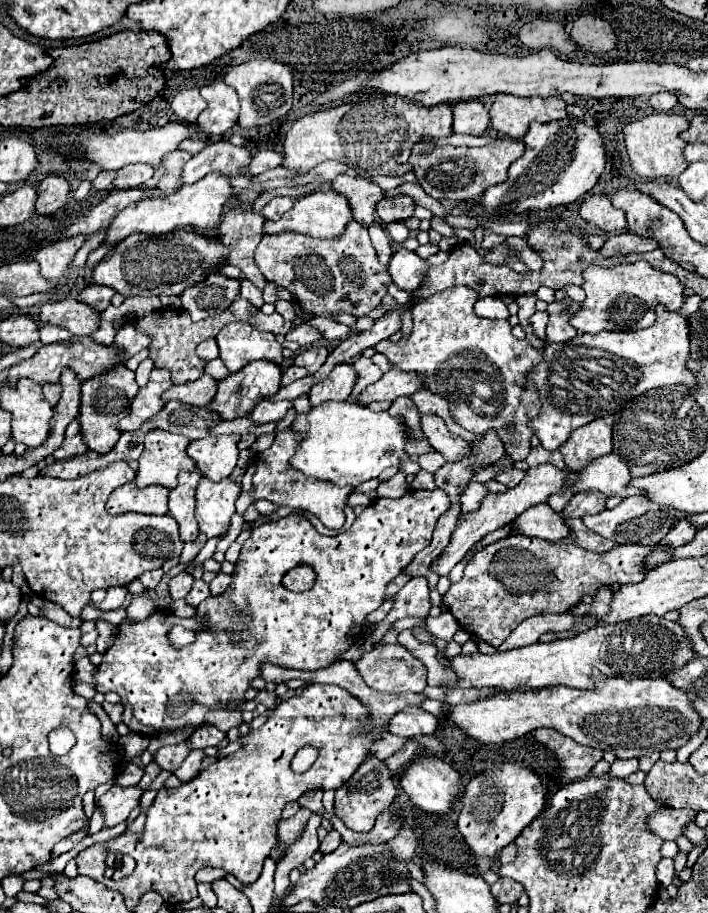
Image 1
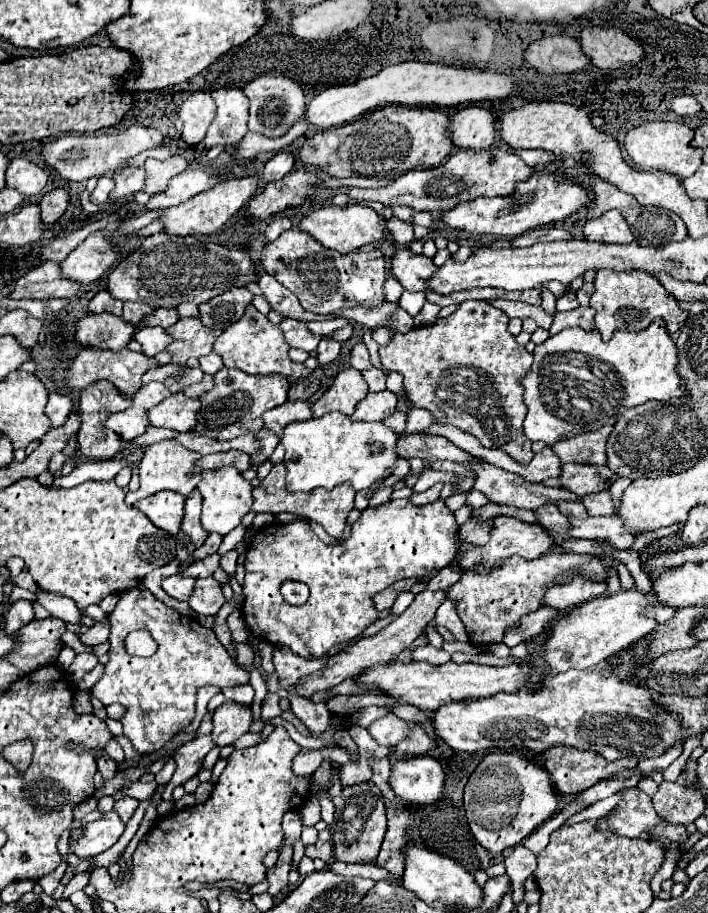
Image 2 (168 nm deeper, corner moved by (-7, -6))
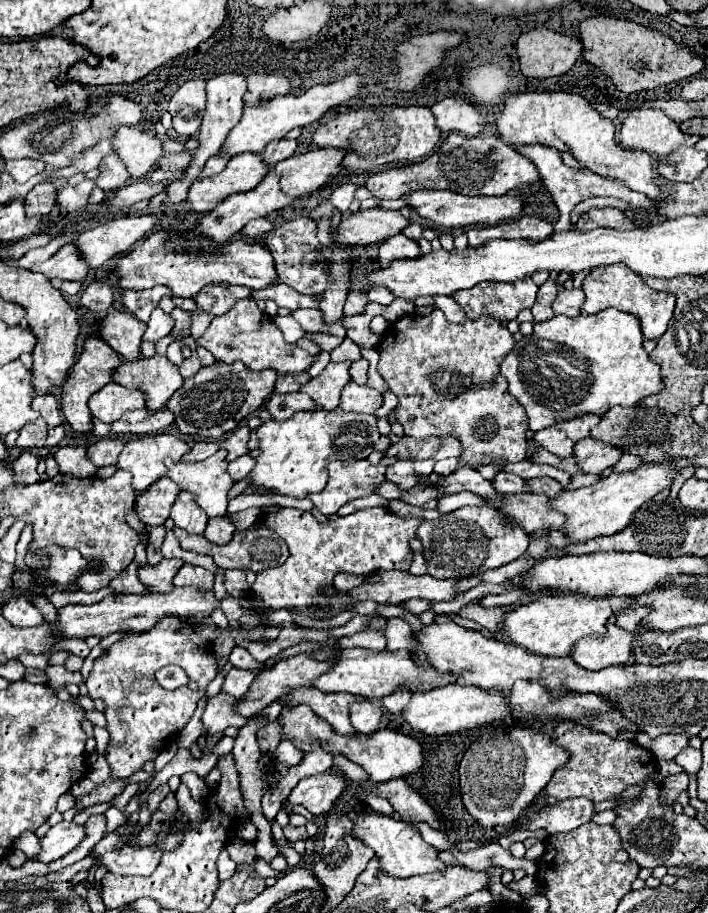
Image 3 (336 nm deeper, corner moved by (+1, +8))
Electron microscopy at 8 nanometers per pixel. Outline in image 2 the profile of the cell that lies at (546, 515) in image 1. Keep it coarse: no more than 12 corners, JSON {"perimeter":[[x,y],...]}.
{"perimeter":[[491,521],[481,547],[457,541],[455,569],[487,575],[513,555],[541,557],[553,541],[541,525]]}

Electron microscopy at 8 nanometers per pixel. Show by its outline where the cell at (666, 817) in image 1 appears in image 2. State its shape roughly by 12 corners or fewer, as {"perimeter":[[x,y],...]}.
{"perimeter":[[621,789],[621,801],[605,817],[613,833],[641,837],[661,823],[651,797]]}

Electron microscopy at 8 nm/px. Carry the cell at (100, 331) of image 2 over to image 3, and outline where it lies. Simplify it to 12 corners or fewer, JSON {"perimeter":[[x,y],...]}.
{"perimeter":[[127,311],[99,321],[99,337],[127,361],[139,357],[145,323]]}

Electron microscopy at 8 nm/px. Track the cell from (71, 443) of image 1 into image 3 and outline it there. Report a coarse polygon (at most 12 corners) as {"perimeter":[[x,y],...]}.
{"perimeter":[[23,451],[13,461],[19,485],[39,481],[35,451]]}

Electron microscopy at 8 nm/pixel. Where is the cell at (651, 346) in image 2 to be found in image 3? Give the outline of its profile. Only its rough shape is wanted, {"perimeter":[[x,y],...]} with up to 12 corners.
{"perimeter":[[639,317],[535,323],[501,363],[539,431],[663,389]]}

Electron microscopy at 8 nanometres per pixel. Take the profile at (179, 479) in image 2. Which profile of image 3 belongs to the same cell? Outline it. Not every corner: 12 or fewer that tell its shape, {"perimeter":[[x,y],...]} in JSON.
{"perimeter":[[171,433],[131,439],[117,467],[139,493],[191,447]]}

